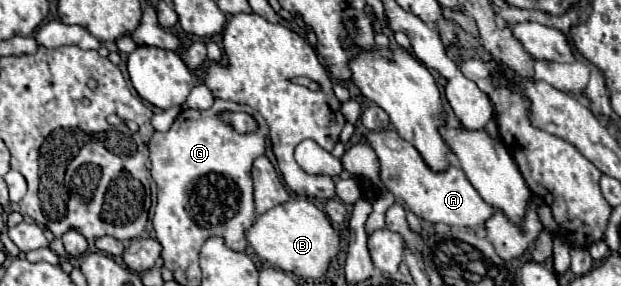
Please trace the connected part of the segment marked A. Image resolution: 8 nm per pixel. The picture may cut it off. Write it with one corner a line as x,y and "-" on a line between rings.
395,129
383,131
369,131
367,135
369,145
375,149
379,163
381,163
381,181
385,187
401,199
411,213
417,217
431,221
431,223
445,223
455,227
469,227
473,231
485,231
485,221
493,215
493,207
485,203
479,193
469,185
465,173
449,165
445,171
433,171
419,155
419,151
403,141

